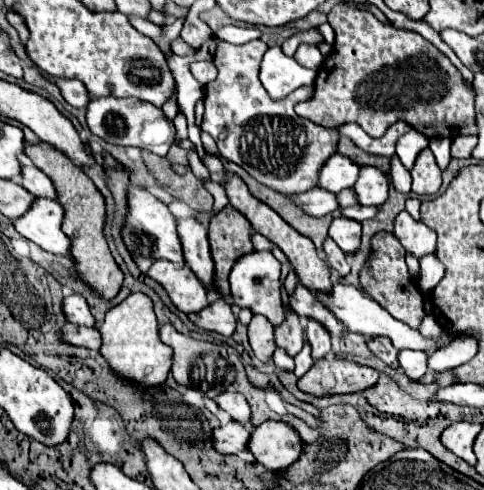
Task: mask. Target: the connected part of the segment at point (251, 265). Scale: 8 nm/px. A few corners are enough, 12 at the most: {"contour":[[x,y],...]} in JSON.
{"contour":[[253,251],[231,269],[233,303],[285,321],[281,263]]}

